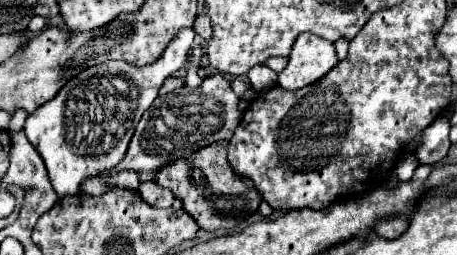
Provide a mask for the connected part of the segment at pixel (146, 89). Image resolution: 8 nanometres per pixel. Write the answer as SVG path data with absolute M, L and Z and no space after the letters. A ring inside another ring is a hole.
M182 29L170 41L160 61L152 65L134 67L126 65L126 61L108 61L104 65L84 69L84 73L72 77L52 101L44 103L36 109L36 113L28 115L24 133L44 159L52 187L60 197L76 195L80 183L86 177L96 177L100 171L112 169L124 157L136 123L158 97L162 81L176 75L188 63L194 37L194 29ZM114 75L130 81L128 95L116 91L116 87L112 85Z

